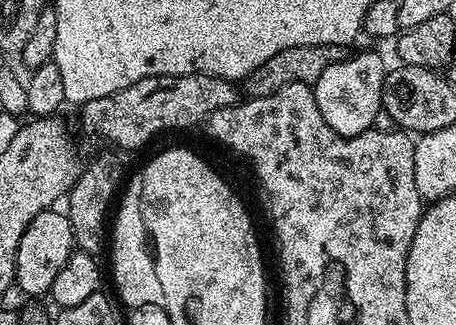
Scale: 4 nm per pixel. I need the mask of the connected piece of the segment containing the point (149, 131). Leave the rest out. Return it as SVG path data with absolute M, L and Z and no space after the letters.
M187 73L181 77L147 77L114 95L86 102L79 110L80 121L86 132L97 133L102 140L117 145L112 146L117 150L140 149L163 129L203 126L214 111L236 104L236 89L231 81L201 73Z

